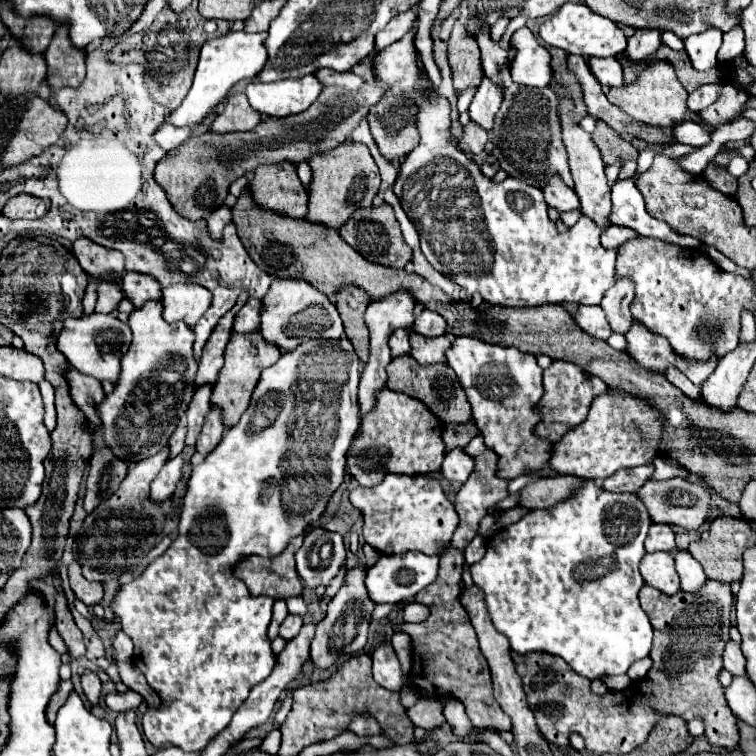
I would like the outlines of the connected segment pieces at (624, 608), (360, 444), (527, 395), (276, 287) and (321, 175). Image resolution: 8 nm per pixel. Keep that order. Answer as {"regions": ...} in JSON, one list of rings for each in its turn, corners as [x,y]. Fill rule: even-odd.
{"regions":[[[[588,480],[570,498],[566,498],[566,500],[562,500],[562,502],[550,506],[550,508],[530,510],[516,524],[504,528],[504,534],[502,534],[502,530],[498,530],[492,536],[488,536],[486,538],[486,556],[480,562],[470,566],[472,580],[474,580],[476,586],[486,590],[488,612],[492,616],[492,622],[494,622],[496,630],[500,630],[502,634],[508,636],[514,652],[518,652],[518,654],[546,652],[546,654],[560,656],[572,666],[574,672],[578,672],[580,676],[584,676],[588,680],[596,680],[596,678],[606,676],[606,674],[626,674],[626,670],[630,668],[632,662],[648,656],[650,646],[652,646],[652,634],[654,634],[652,624],[648,622],[648,616],[642,610],[640,602],[638,602],[638,592],[644,586],[644,580],[640,578],[640,572],[638,572],[638,564],[640,564],[640,558],[646,554],[644,538],[646,538],[650,526],[652,526],[650,514],[648,514],[646,506],[640,502],[638,494],[608,492],[608,490],[602,490],[602,486],[598,486],[594,480]]],[[[384,388],[376,394],[376,410],[364,414],[360,420],[360,428],[346,454],[348,470],[360,486],[376,486],[390,472],[438,476],[444,460],[442,430],[444,424],[420,400]]],[[[460,336],[452,342],[450,350],[446,350],[446,364],[456,372],[456,378],[468,396],[472,420],[478,426],[484,444],[498,454],[498,478],[514,480],[522,470],[536,469],[550,460],[552,444],[534,434],[534,426],[540,422],[538,402],[544,396],[544,390],[542,368],[532,354]]],[[[272,280],[270,290],[262,298],[262,312],[260,312],[260,326],[262,338],[272,342],[276,348],[284,352],[294,350],[300,342],[312,338],[344,338],[344,328],[336,306],[330,302],[328,296],[320,294],[304,280]]],[[[344,142],[330,152],[314,154],[308,164],[312,168],[312,182],[308,186],[308,214],[304,216],[308,222],[340,230],[340,226],[352,216],[354,210],[372,206],[372,200],[378,194],[380,174],[364,144]]]]}

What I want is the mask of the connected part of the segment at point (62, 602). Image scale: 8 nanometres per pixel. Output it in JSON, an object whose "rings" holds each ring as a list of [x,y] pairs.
{"rings":[[[58,588],[58,596],[56,596],[56,606],[54,606],[54,610],[56,610],[56,628],[58,628],[62,640],[64,640],[66,648],[68,648],[68,654],[70,654],[72,658],[84,656],[86,648],[84,648],[82,632],[76,628],[76,624],[74,624],[74,620],[72,620],[72,614],[70,614],[70,610],[68,610],[68,606],[66,606],[66,598],[64,598],[64,594],[62,594],[60,588]]]}

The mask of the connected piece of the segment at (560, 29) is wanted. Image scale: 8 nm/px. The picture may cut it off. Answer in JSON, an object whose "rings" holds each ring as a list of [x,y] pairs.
{"rings":[[[564,4],[550,20],[544,20],[540,24],[540,38],[556,46],[568,54],[578,54],[578,56],[618,56],[620,52],[626,50],[626,36],[622,30],[608,18],[592,12],[586,4]]]}

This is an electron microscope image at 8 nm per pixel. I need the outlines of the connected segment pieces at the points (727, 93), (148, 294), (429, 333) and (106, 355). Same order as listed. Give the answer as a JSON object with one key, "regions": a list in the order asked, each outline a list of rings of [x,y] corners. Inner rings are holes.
{"regions":[[[[725,82],[721,87],[721,95],[716,102],[700,113],[701,119],[706,126],[720,128],[720,126],[732,122],[734,118],[738,118],[742,114],[746,100],[748,100],[748,94],[732,88],[730,82]]],[[[126,272],[120,290],[124,290],[124,298],[128,298],[134,304],[134,310],[144,306],[144,302],[160,300],[162,296],[160,284],[152,276],[136,274],[136,272]]],[[[422,310],[422,312],[416,312],[416,318],[414,318],[414,322],[412,322],[412,326],[408,330],[416,332],[416,334],[422,334],[426,338],[436,338],[436,336],[444,334],[446,320],[436,312]]],[[[90,314],[90,316],[80,316],[80,318],[66,318],[64,328],[56,340],[56,348],[66,356],[70,366],[80,370],[82,374],[94,376],[100,382],[118,380],[120,372],[120,358],[128,350],[132,342],[132,332],[130,326],[120,322],[118,318],[110,314]]]]}

